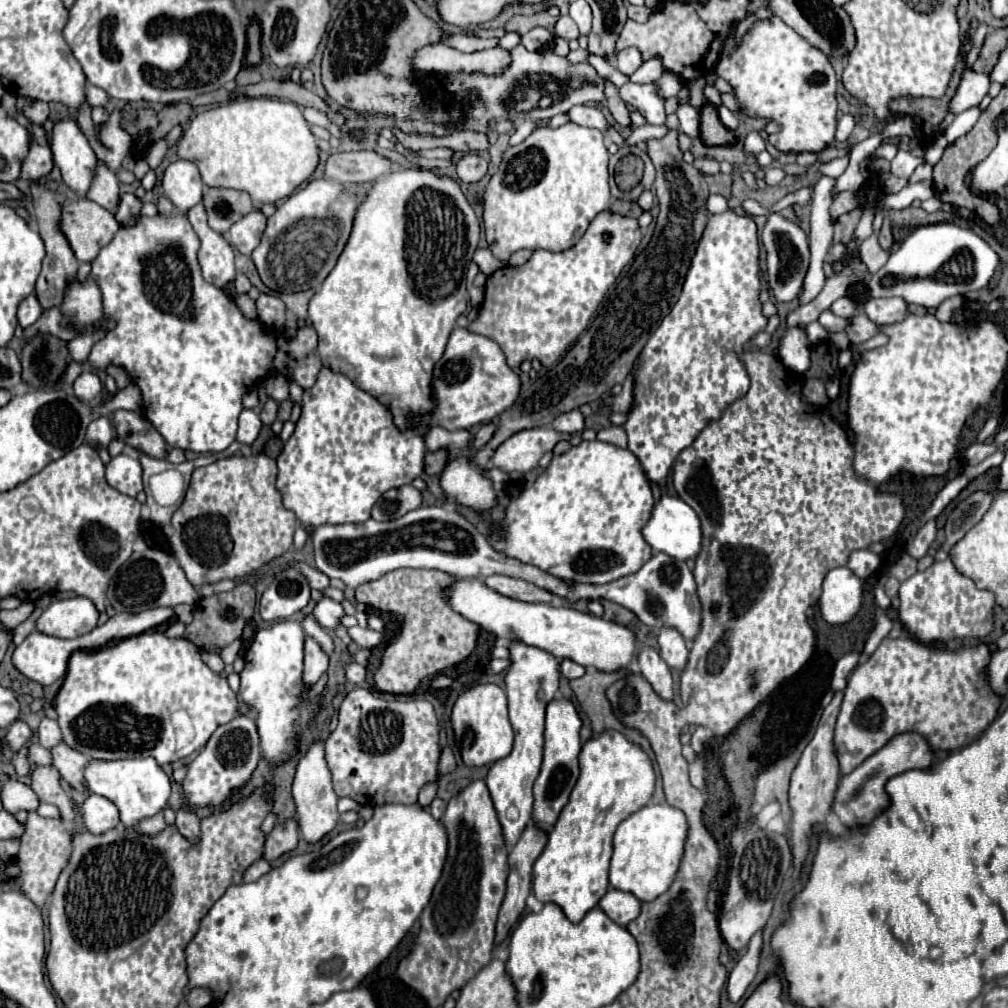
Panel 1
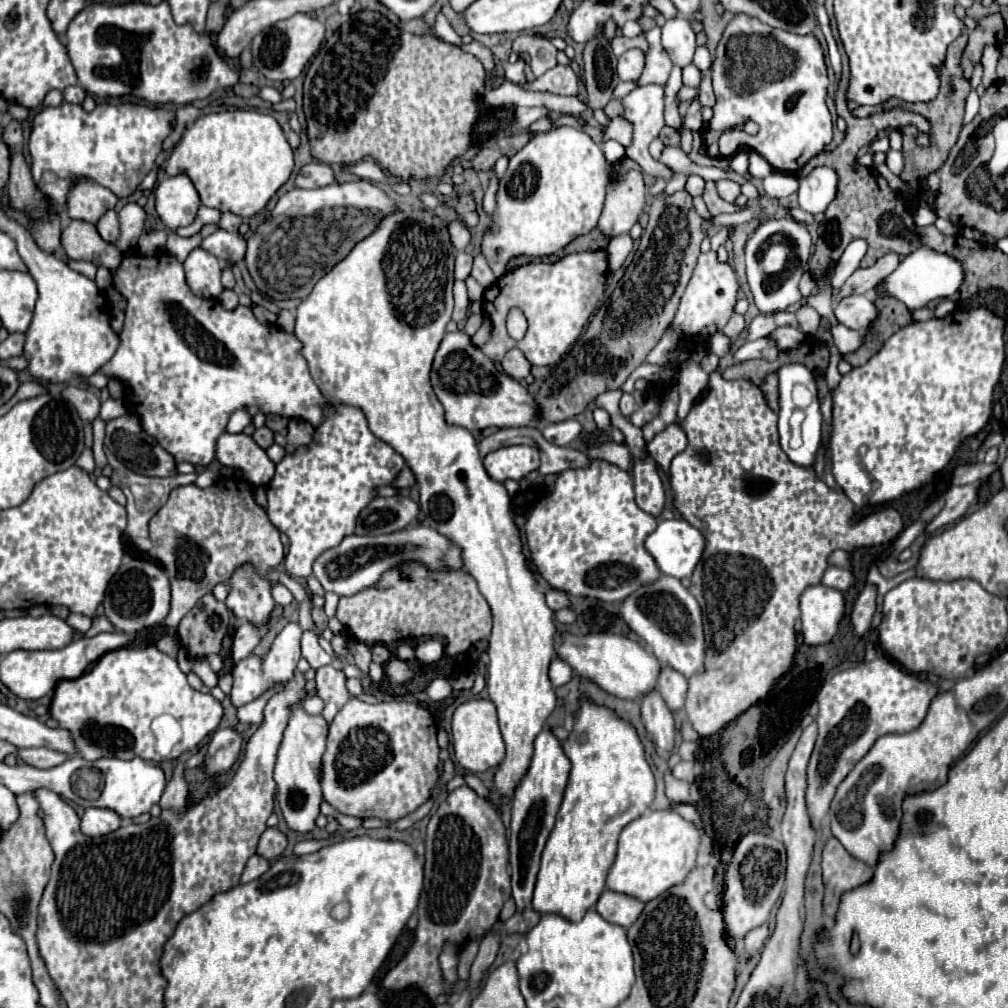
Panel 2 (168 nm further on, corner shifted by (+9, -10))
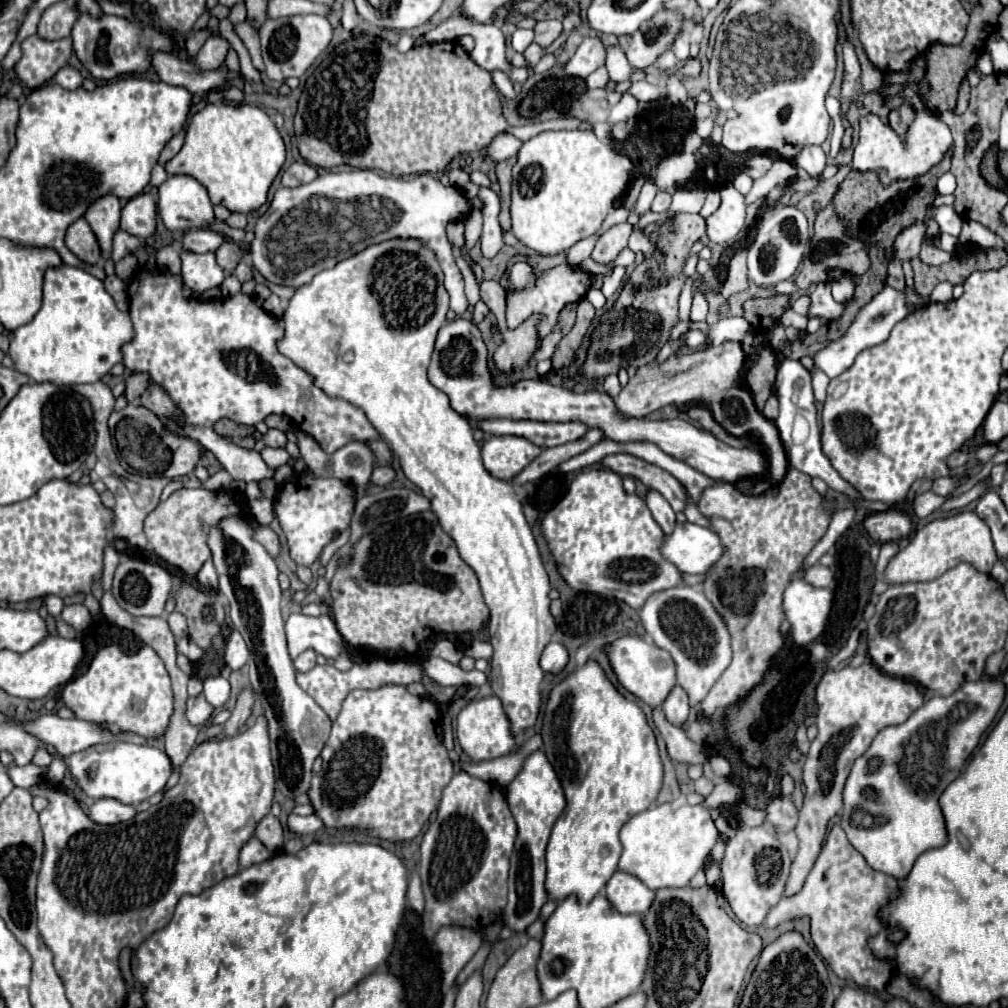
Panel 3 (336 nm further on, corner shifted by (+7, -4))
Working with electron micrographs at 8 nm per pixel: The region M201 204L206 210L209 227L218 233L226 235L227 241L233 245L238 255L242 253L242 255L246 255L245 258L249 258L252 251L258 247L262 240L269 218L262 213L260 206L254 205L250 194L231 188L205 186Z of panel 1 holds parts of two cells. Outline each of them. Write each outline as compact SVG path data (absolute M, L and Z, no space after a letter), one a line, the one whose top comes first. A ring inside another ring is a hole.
M205 186L201 204L206 210L209 227L223 235L256 208L249 193L222 187Z
M256 206L255 210L242 217L230 227L226 234L227 241L233 245L234 250L238 255L246 255L249 258L252 251L258 247L262 240L262 235L268 224L268 218L260 206Z

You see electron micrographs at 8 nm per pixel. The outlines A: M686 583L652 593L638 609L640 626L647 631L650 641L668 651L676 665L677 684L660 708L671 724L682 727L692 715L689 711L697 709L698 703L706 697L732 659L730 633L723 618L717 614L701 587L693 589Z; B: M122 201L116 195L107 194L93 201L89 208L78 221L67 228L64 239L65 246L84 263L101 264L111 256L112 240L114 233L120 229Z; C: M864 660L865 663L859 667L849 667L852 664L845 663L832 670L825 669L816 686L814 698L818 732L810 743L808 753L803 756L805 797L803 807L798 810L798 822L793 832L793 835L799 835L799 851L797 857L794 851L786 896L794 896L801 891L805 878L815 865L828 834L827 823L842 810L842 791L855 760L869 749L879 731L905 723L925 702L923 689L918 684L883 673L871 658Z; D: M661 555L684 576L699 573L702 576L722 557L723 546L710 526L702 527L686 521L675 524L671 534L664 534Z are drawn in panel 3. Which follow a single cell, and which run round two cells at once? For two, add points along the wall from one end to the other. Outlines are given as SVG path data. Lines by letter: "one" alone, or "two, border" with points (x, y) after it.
A: two, border (677, 684), (687, 693), (689, 705), (693, 709)
B: two, border (83, 216), (96, 237), (103, 260)
C: one
D: one

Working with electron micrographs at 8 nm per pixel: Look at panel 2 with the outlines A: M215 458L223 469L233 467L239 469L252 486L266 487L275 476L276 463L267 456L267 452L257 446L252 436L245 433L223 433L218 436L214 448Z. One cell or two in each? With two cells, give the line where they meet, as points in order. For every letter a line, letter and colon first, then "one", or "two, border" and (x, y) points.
A: one

